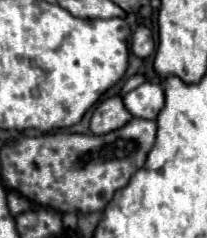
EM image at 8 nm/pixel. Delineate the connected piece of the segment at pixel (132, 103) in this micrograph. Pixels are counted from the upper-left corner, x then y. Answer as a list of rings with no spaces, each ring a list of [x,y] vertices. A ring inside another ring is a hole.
[[[144,82],[124,96],[124,106],[134,118],[156,120],[158,112],[164,108],[164,90],[160,84]]]

